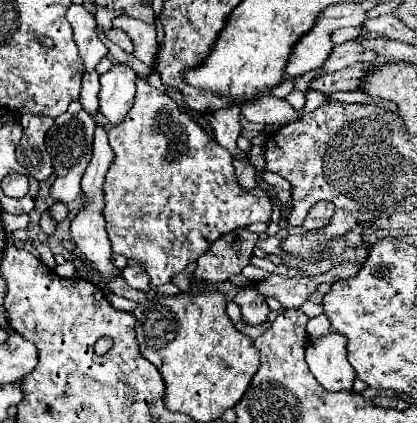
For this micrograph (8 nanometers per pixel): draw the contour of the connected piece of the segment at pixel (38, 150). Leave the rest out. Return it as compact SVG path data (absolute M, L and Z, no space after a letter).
M24 115L20 119L22 119L24 135L16 145L16 157L20 165L24 165L34 179L44 181L52 175L52 161L46 153L44 137L46 131L52 127L54 119L44 115Z

